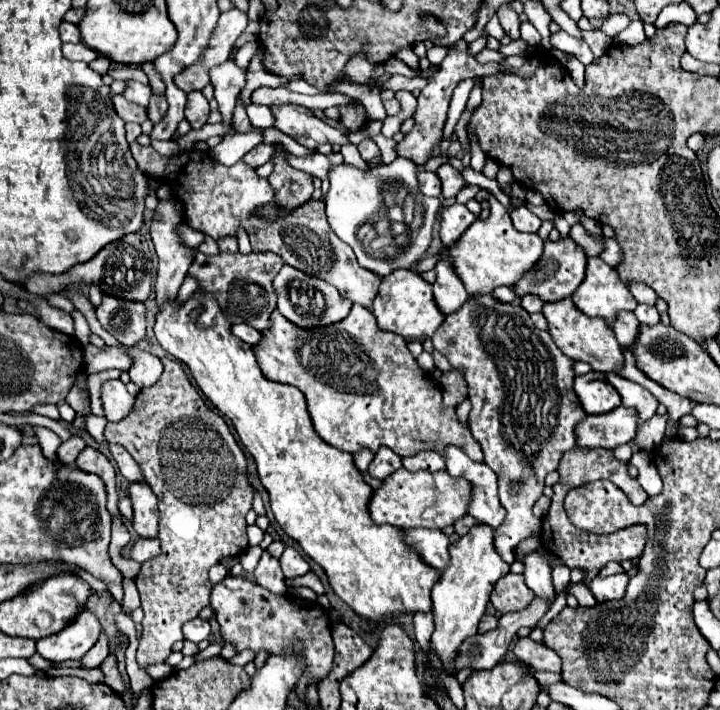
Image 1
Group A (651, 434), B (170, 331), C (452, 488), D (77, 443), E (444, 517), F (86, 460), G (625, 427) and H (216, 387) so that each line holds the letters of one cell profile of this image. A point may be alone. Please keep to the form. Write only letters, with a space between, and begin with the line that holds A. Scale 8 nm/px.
A
B H
C E
D
F
G

